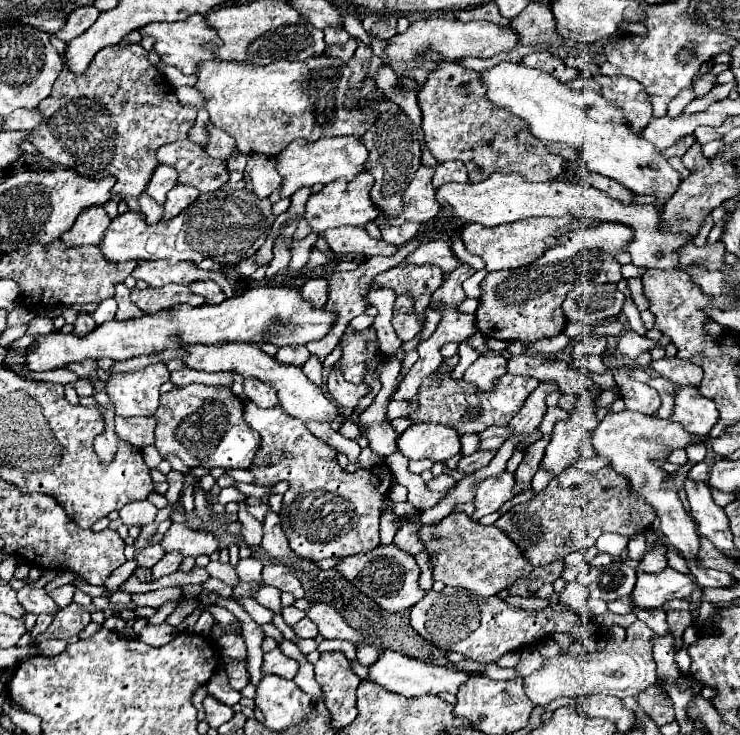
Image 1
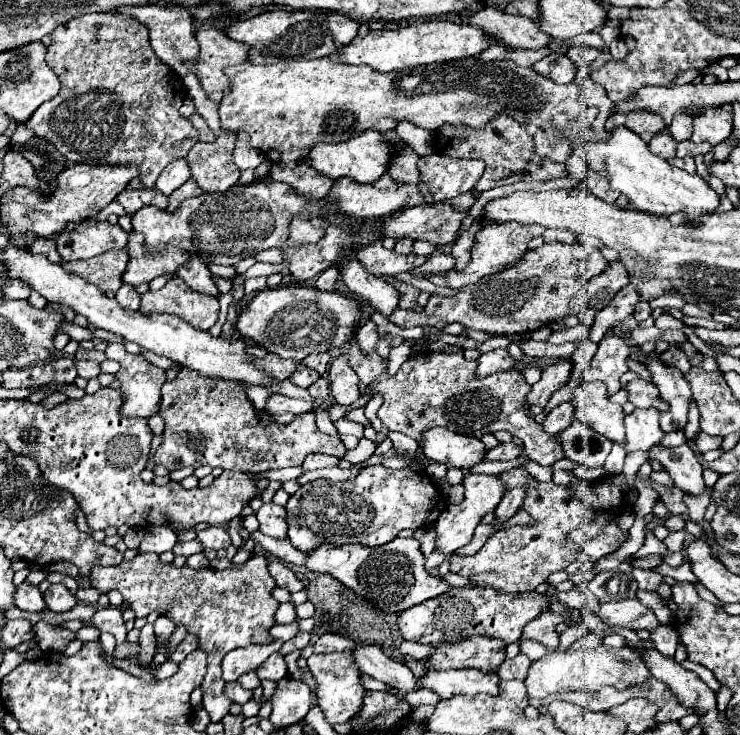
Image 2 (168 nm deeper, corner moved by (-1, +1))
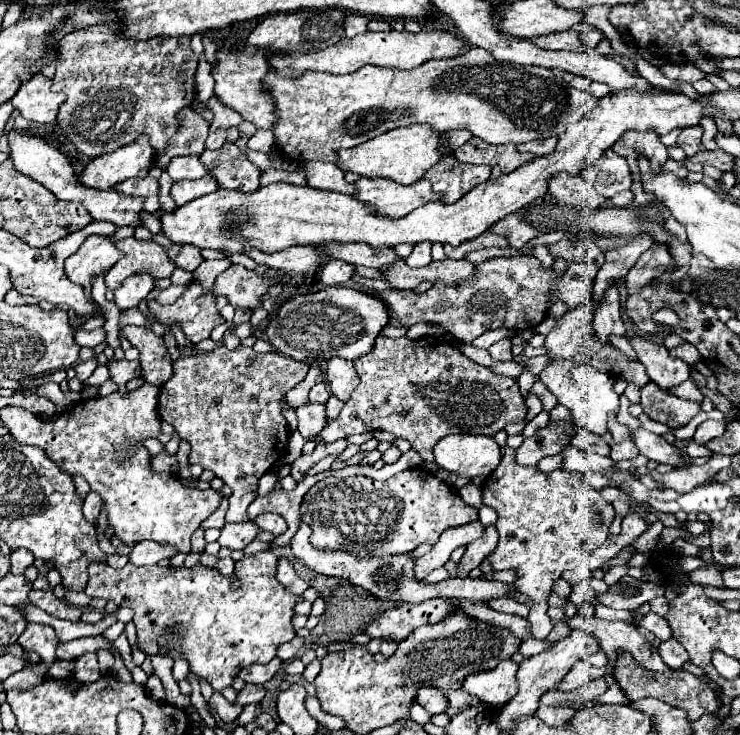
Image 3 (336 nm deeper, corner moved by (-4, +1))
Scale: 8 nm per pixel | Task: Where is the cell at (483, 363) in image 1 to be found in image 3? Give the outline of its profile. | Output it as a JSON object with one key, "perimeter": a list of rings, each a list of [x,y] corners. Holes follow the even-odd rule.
{"perimeter":[[[505,337],[505,339],[501,339],[501,341],[497,341],[497,343],[493,343],[493,345],[489,347],[489,355],[491,355],[495,361],[509,361],[509,359],[513,359],[511,347],[513,347],[511,337]]]}

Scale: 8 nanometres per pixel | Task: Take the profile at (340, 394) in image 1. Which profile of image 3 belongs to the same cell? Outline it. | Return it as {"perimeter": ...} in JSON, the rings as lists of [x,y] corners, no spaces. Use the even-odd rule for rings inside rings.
{"perimeter":[[[339,357],[327,361],[325,377],[327,377],[329,391],[335,397],[339,397],[341,401],[347,401],[351,391],[359,385],[359,377],[357,377],[353,361],[345,361],[345,359],[339,359]]]}

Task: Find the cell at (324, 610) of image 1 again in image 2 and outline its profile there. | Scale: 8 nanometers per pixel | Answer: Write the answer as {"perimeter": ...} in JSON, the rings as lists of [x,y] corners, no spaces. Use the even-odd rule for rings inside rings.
{"perimeter":[[[356,641],[352,655],[362,673],[372,675],[374,679],[378,679],[382,683],[390,683],[390,685],[398,687],[400,691],[418,689],[412,671],[406,665],[396,663],[390,657],[386,657],[378,645],[368,645],[368,643]]]}

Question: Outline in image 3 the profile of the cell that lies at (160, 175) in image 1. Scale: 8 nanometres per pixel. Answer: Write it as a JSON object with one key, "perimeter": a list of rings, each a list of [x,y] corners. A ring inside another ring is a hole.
{"perimeter":[[[187,155],[187,157],[175,157],[171,159],[167,173],[171,175],[173,181],[181,181],[181,179],[199,179],[205,177],[207,169],[203,167],[203,163],[199,161],[197,155]]]}

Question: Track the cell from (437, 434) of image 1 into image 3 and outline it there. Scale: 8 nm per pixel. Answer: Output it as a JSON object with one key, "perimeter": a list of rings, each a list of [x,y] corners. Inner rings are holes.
{"perimeter":[[[447,435],[435,445],[441,469],[461,477],[489,477],[501,461],[501,447],[487,435]]]}

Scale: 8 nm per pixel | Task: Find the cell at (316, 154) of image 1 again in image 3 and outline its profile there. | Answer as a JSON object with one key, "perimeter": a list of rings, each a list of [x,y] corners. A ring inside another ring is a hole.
{"perimeter":[[[411,125],[387,131],[379,137],[365,141],[363,145],[339,151],[339,167],[343,171],[353,171],[363,177],[383,177],[397,181],[401,185],[411,185],[427,173],[433,165],[437,165],[447,153],[445,147],[449,145],[447,137],[429,125]]]}

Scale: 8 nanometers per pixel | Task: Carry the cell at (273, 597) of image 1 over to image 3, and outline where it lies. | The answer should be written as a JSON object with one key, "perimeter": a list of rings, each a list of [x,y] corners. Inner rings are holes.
{"perimeter":[[[297,635],[295,639],[291,639],[291,641],[283,643],[283,645],[279,645],[277,657],[279,657],[283,663],[287,663],[287,661],[291,661],[293,657],[297,657],[297,655],[303,651],[303,647],[305,647],[305,639]]]}

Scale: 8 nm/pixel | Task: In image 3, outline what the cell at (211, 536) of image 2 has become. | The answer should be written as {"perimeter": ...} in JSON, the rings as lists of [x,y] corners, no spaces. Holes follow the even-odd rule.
{"perimeter":[[[245,521],[245,523],[227,523],[221,529],[221,537],[219,537],[219,545],[225,545],[229,549],[245,549],[251,541],[255,541],[255,537],[259,535],[259,527],[253,521]]]}

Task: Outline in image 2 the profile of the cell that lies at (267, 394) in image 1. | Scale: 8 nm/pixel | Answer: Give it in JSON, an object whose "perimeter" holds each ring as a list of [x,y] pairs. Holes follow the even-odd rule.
{"perimeter":[[[270,395],[266,401],[266,411],[270,415],[278,415],[278,413],[294,413],[294,415],[302,415],[306,411],[312,409],[312,403],[302,401],[302,399],[292,399],[286,395]]]}

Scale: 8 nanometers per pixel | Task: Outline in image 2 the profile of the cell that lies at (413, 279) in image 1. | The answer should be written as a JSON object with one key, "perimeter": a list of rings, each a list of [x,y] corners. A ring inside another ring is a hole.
{"perimeter":[[[434,251],[430,255],[430,261],[426,261],[424,265],[421,265],[410,273],[416,277],[425,277],[426,275],[432,275],[432,273],[446,273],[450,269],[454,269],[454,257],[452,255],[446,255],[442,251]]]}

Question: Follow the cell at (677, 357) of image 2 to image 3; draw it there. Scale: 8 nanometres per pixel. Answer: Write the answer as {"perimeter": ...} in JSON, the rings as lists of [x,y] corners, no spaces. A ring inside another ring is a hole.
{"perimeter":[[[681,343],[679,347],[671,349],[669,353],[671,353],[673,357],[677,357],[677,359],[685,361],[687,365],[701,361],[701,357],[699,357],[699,351],[697,351],[697,349],[695,349],[695,345],[691,345],[691,343]]]}

